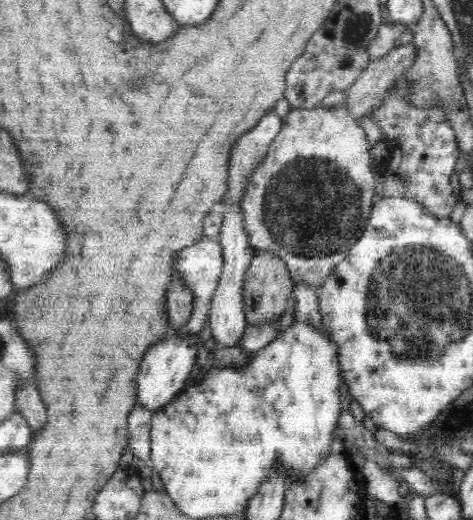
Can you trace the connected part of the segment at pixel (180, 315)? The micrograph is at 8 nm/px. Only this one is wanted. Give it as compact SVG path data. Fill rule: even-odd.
M174 277L168 283L165 301L169 324L172 330L184 326L190 318L193 303L192 293L183 285L181 278Z

